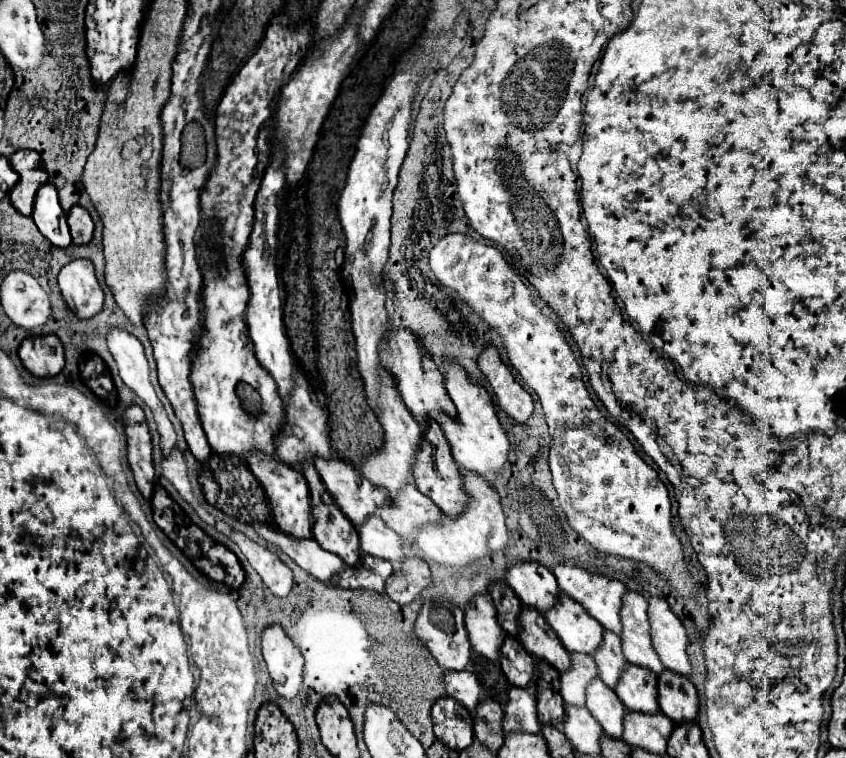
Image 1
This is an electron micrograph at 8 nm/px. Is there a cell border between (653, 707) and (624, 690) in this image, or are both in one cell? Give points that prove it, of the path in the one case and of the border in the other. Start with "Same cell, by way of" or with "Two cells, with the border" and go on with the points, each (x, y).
Same cell, by way of (627, 696)

